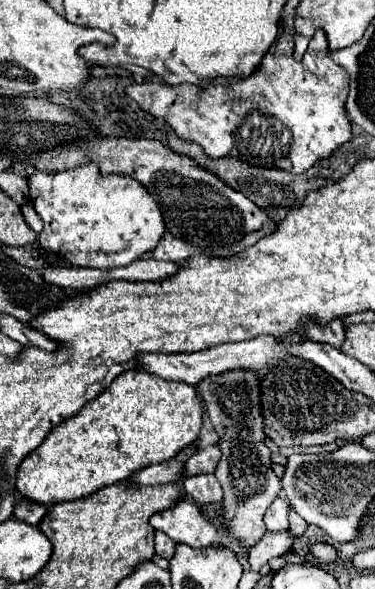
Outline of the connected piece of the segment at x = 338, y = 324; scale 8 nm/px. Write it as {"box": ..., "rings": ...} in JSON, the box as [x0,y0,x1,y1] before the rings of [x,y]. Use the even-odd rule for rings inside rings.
{"box":[305,319,345,349],"rings":[[[335,319],[327,325],[315,325],[315,323],[307,323],[305,327],[307,331],[307,337],[315,343],[329,343],[333,345],[335,349],[341,349],[343,345],[343,339],[345,339],[345,333],[343,333],[343,321],[341,319]]]}

